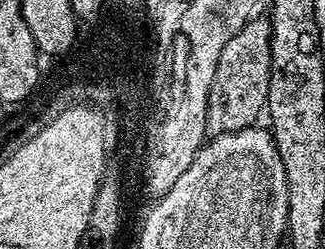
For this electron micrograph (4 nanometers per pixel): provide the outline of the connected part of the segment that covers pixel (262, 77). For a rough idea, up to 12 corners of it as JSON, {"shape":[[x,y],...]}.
{"shape":[[253,16],[218,59],[209,135],[265,113],[272,23]]}

